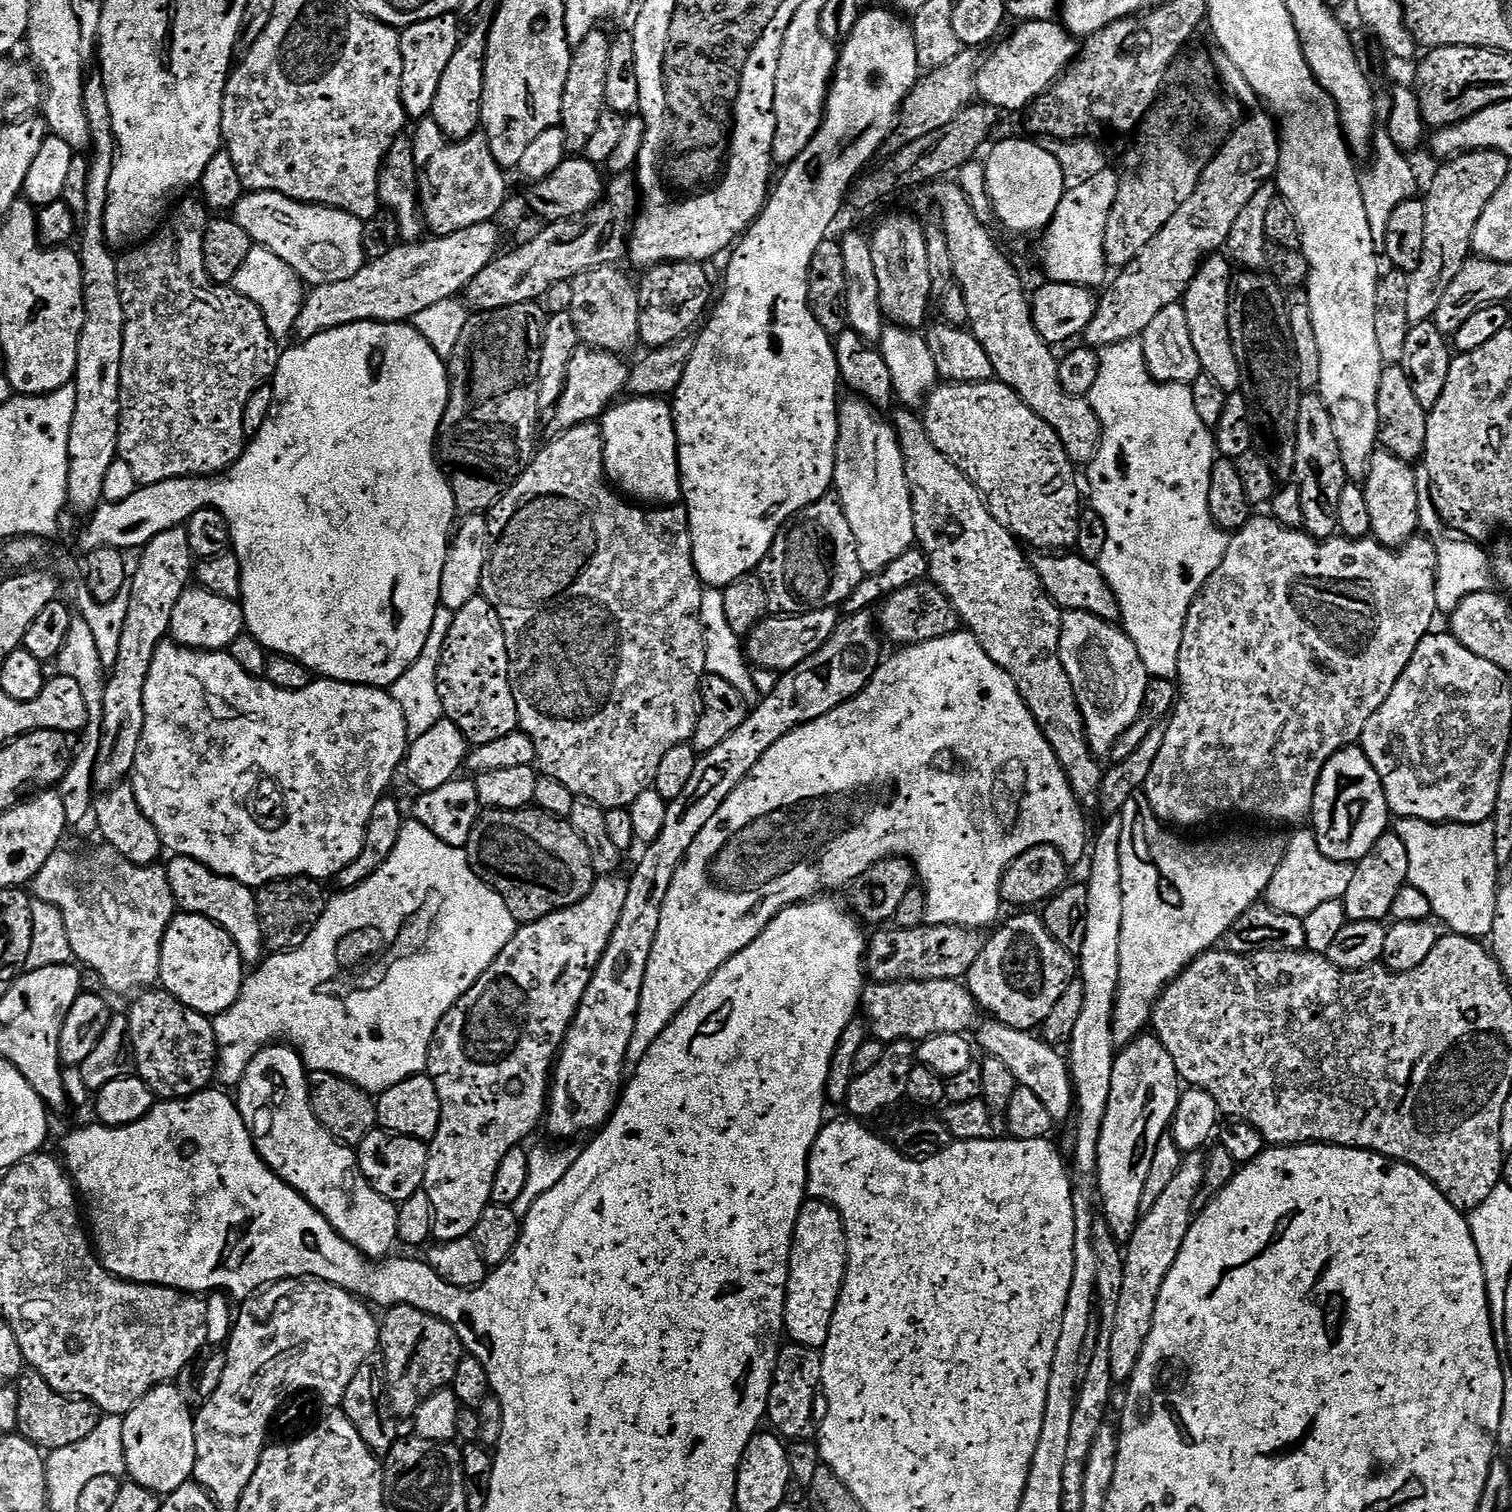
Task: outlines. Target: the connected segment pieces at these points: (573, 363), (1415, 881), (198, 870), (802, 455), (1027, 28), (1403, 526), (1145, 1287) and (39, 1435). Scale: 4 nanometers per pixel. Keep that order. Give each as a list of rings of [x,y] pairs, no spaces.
[[[581,346],[576,349],[574,358],[570,358],[566,370],[566,382],[562,398],[558,398],[556,407],[551,413],[552,424],[557,433],[579,424],[591,424],[599,421],[604,413],[612,407],[616,396],[627,387],[629,365],[624,365],[625,357],[614,352],[603,352],[597,348]]]
[[[1397,819],[1394,824],[1396,835],[1406,842],[1406,854],[1410,858],[1408,883],[1413,884],[1426,898],[1430,898],[1432,916],[1444,919],[1449,933],[1473,938],[1488,938],[1492,935],[1496,917],[1496,893],[1498,865],[1495,860],[1495,826],[1492,820],[1481,824],[1431,824],[1425,820]]]
[[[173,855],[171,859],[172,861],[167,861],[166,867],[170,890],[174,894],[177,905],[183,911],[193,912],[195,916],[204,916],[214,921],[218,927],[226,929],[230,938],[238,946],[240,957],[243,958],[245,965],[259,965],[265,959],[266,945],[256,909],[256,892],[242,882],[210,871],[205,864],[199,864],[197,860],[177,855]]]
[[[872,8],[865,11],[854,26],[854,30],[843,41],[838,52],[836,70],[832,73],[832,83],[828,89],[828,102],[824,106],[824,120],[814,134],[810,146],[798,154],[783,169],[784,177],[775,181],[770,195],[756,221],[748,231],[740,237],[731,249],[732,257],[728,260],[728,269],[724,272],[724,293],[715,301],[706,323],[699,329],[700,336],[695,337],[696,345],[690,354],[690,362],[686,366],[686,374],[682,374],[682,382],[676,387],[671,397],[672,417],[676,427],[676,445],[678,446],[678,462],[680,463],[680,494],[683,507],[688,510],[688,529],[692,535],[692,557],[696,572],[705,585],[725,589],[730,582],[755,573],[756,567],[768,556],[772,543],[776,540],[776,531],[783,529],[800,511],[808,508],[815,500],[829,495],[834,484],[834,462],[836,461],[836,443],[838,442],[838,399],[836,391],[841,391],[842,381],[833,337],[814,318],[812,308],[808,304],[808,267],[810,258],[814,258],[814,250],[829,235],[828,227],[836,220],[840,207],[846,204],[846,197],[854,181],[867,169],[867,164],[879,153],[888,140],[888,136],[896,128],[896,121],[901,104],[908,92],[916,84],[921,75],[922,67],[915,49],[912,25],[903,15],[884,8]]]
[[[1026,20],[1009,40],[1001,39],[988,61],[976,73],[976,95],[984,104],[1008,112],[1027,109],[1041,92],[1047,92],[1078,55],[1078,40],[1063,23],[1051,20]]]
[[[1377,450],[1372,456],[1368,475],[1362,481],[1366,506],[1370,509],[1372,536],[1385,548],[1395,550],[1404,547],[1417,535],[1416,528],[1418,530],[1421,527],[1415,472],[1415,467],[1401,456],[1395,456],[1393,452]]]
[[[1199,1151],[1187,1153],[1183,1157],[1176,1176],[1156,1199],[1154,1206],[1143,1213],[1134,1234],[1127,1241],[1121,1301],[1118,1302],[1117,1313],[1114,1314],[1110,1338],[1110,1370],[1113,1383],[1127,1383],[1138,1366],[1138,1358],[1142,1358],[1146,1338],[1153,1326],[1154,1311],[1157,1310],[1162,1284],[1181,1252],[1196,1212],[1196,1198],[1206,1180],[1204,1155],[1203,1151]]]
[[[25,1371],[19,1377],[18,1387],[18,1422],[16,1427],[19,1435],[24,1436],[31,1444],[41,1450],[65,1448],[74,1446],[74,1442],[82,1442],[98,1426],[102,1418],[100,1407],[93,1400],[86,1400],[83,1396],[63,1396],[54,1390],[36,1372]]]

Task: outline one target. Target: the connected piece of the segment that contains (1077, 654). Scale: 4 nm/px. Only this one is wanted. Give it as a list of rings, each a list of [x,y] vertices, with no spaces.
[[[1089,612],[1063,613],[1060,621],[1060,657],[1082,710],[1084,733],[1088,736],[1088,745],[1097,754],[1108,754],[1118,742],[1119,736],[1135,723],[1141,712],[1145,710],[1145,696],[1150,679],[1146,666],[1123,627]]]

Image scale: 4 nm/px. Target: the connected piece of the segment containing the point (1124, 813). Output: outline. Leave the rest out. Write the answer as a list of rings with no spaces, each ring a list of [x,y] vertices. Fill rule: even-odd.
[[[1143,794],[1129,798],[1120,813],[1120,821],[1123,826],[1122,946],[1119,947],[1120,985],[1112,1033],[1117,1046],[1127,1046],[1149,1027],[1152,1009],[1164,989],[1196,957],[1215,949],[1240,915],[1267,893],[1270,878],[1274,878],[1274,870],[1278,870],[1284,857],[1286,840],[1283,835],[1256,836],[1253,840],[1208,840],[1205,844],[1191,844],[1172,836],[1173,831],[1157,818]]]

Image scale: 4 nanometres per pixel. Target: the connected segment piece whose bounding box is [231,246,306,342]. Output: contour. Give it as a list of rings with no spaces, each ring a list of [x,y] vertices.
[[[254,246],[246,256],[246,262],[242,262],[238,274],[231,282],[231,287],[241,296],[250,298],[250,302],[254,302],[254,306],[262,310],[274,339],[284,342],[288,335],[290,337],[293,335],[298,314],[304,305],[306,284],[290,265],[282,262],[282,258],[278,258],[278,254],[274,254],[268,248]]]

